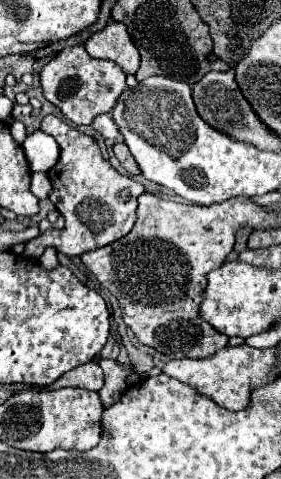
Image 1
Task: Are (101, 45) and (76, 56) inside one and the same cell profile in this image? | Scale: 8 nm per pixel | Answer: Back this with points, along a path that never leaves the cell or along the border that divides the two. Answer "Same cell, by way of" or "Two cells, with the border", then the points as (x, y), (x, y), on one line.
Two cells, with the border (85, 46), (86, 52), (88, 52), (88, 54), (90, 54), (92, 58), (97, 58), (100, 60), (111, 60), (112, 62), (115, 62), (127, 75)

